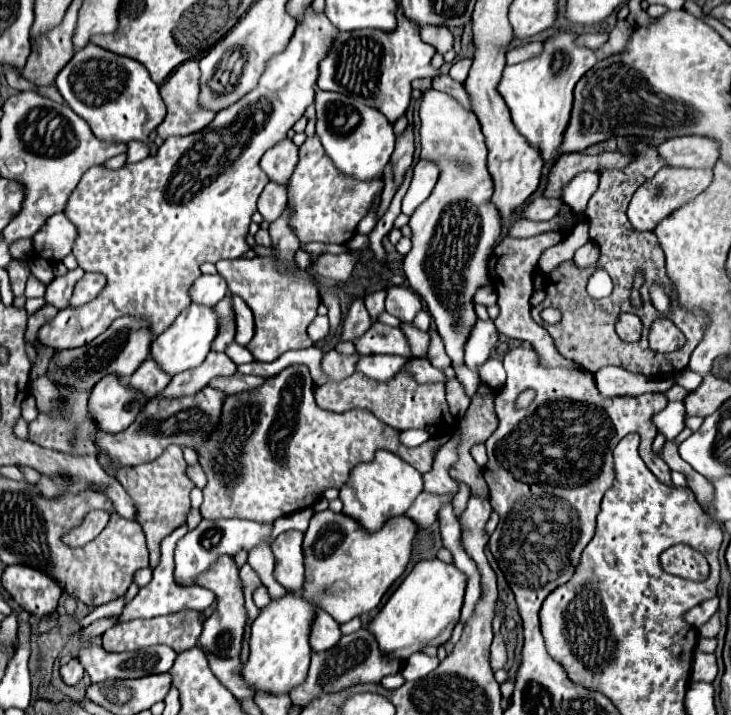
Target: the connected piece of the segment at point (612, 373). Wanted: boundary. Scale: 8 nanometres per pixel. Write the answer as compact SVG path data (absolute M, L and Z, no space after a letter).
M619 366L601 368L595 374L597 390L605 398L613 396L639 396L645 392L665 392L675 382L673 378L645 378L641 374L631 374Z

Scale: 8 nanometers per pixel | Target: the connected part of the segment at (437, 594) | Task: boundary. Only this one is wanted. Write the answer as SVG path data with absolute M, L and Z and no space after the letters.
M439 558L417 562L379 614L369 622L369 632L375 636L381 652L389 658L407 660L425 646L445 644L459 622L465 584L467 576L453 564L445 564Z

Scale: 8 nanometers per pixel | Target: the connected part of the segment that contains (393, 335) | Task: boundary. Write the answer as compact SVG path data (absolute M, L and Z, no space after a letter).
M375 322L365 336L353 342L353 346L359 354L399 354L405 358L413 358L403 332L381 322Z

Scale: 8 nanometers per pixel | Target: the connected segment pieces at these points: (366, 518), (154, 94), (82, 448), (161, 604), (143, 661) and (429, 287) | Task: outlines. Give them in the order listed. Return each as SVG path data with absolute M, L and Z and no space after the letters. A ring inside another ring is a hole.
M379 450L375 454L375 460L369 464L359 464L351 472L349 482L341 488L341 502L343 502L343 514L359 522L365 530L377 532L383 528L383 524L389 518L401 516L409 510L413 504L413 498L421 494L423 490L423 476L413 468L407 466L397 454Z
M95 44L81 48L71 62L67 62L61 74L57 74L57 88L71 110L89 124L99 140L105 142L147 142L149 134L165 118L165 104L159 96L159 86L151 80L147 68Z
M61 388L63 394L63 414L57 416L47 416L47 414L39 414L31 424L29 424L29 442L43 446L43 448L51 448L57 452L65 452L65 454L97 454L97 446L95 446L95 434L97 434L97 424L93 422L89 410L87 410L87 396L89 392L77 392L73 388Z
M187 524L179 526L177 530L173 530L163 542L161 542L161 562L159 566L153 570L153 580L145 586L145 588L139 588L137 596L125 606L125 610L121 612L119 616L119 622L129 622L129 620L135 620L135 618L155 618L155 616L167 616L167 614L175 614L179 610L199 610L203 612L205 608L209 608L213 602L215 602L215 596L213 592L205 590L205 588L181 588L179 584L175 584L173 577L173 571L175 567L174 562L174 550L175 544L179 542L181 536L187 534Z
M81 644L77 658L91 676L91 682L103 682L107 678L141 678L169 672L177 652L169 646L151 646L135 652L109 654L97 644Z
M431 88L423 94L419 118L421 118L421 158L437 160L439 168L445 174L439 174L439 180L431 196L411 216L409 226L413 230L411 238L413 248L403 260L403 270L413 292L417 292L427 302L427 308L437 324L437 332L445 344L449 358L453 360L453 364L463 364L463 344L471 332L471 326L477 320L473 310L473 296L477 288L489 282L487 260L493 244L501 236L501 214L497 214L497 206L493 206L491 202L493 180L487 172L487 146L475 114L463 108L453 96ZM461 164L467 164L467 174L449 174L453 168Z

